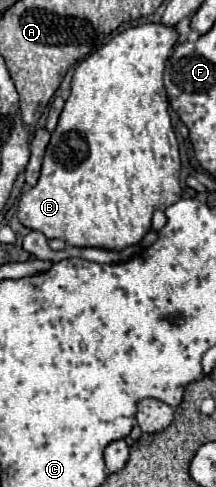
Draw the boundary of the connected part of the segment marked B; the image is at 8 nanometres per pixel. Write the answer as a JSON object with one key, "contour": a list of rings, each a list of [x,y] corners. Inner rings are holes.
{"contour":[[[160,22],[138,24],[138,26],[132,26],[124,32],[120,32],[118,36],[114,36],[106,46],[102,46],[98,52],[94,52],[92,56],[88,56],[86,60],[82,60],[76,66],[74,76],[72,76],[72,94],[64,104],[64,110],[60,114],[56,130],[52,132],[52,140],[46,148],[46,156],[42,162],[42,172],[40,172],[38,184],[32,186],[28,192],[24,192],[20,198],[18,220],[22,222],[22,226],[42,232],[48,240],[60,238],[66,244],[78,246],[78,248],[102,246],[102,248],[110,248],[110,250],[122,250],[122,248],[132,246],[142,240],[142,236],[150,230],[152,214],[156,210],[166,210],[168,206],[178,202],[178,198],[182,196],[180,182],[178,182],[180,180],[180,152],[178,152],[178,140],[172,130],[172,122],[170,122],[170,114],[168,114],[168,100],[166,100],[166,92],[164,92],[164,84],[162,84],[162,72],[164,72],[166,60],[174,48],[176,40],[178,40],[178,30],[174,26],[166,26]]]}

